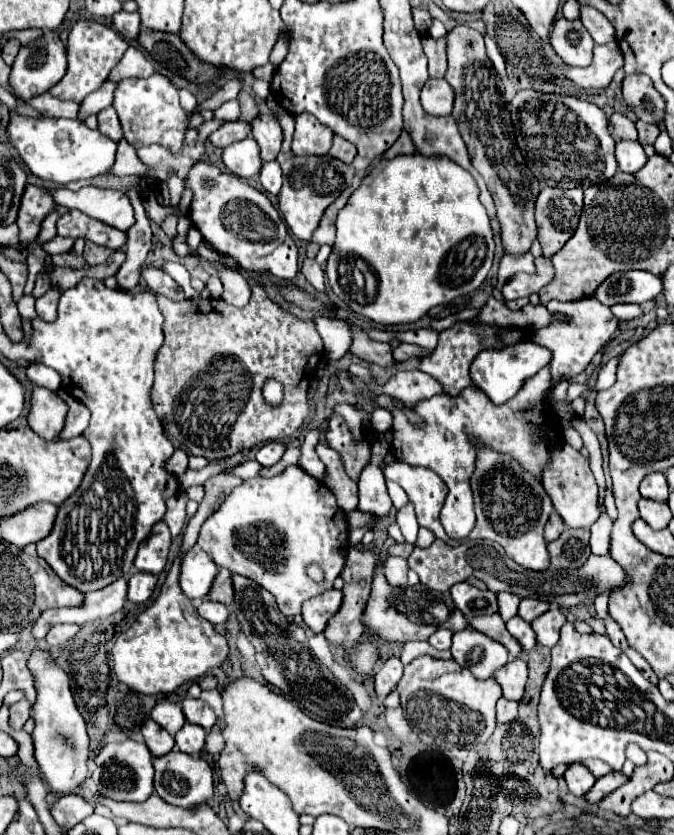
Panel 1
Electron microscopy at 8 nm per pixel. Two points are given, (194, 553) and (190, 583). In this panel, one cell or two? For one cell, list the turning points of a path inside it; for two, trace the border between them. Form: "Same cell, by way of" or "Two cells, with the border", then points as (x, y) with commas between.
Same cell, by way of (196, 570)

